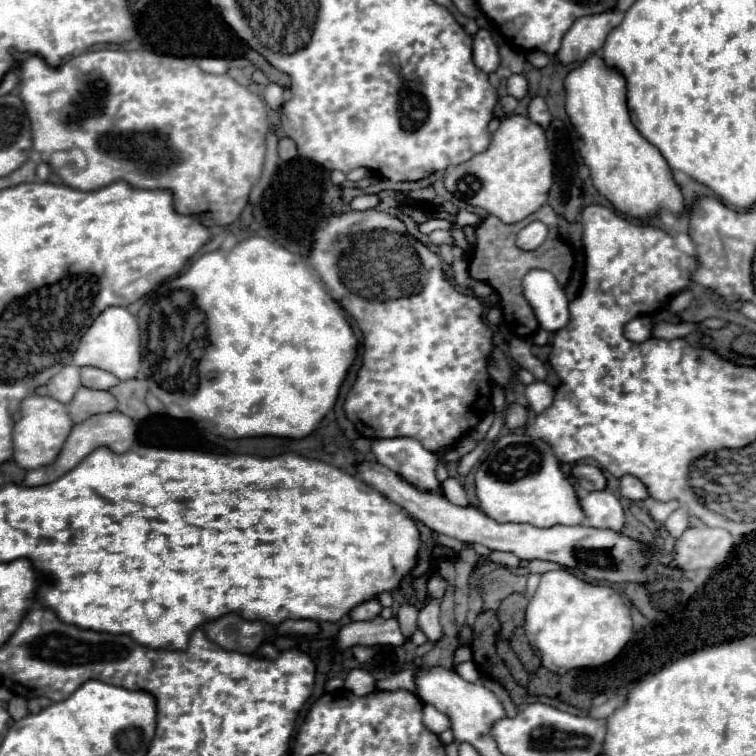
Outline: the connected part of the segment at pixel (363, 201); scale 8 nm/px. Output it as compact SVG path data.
M362 195L362 197L356 197L352 201L352 209L370 209L370 207L376 207L380 203L378 195Z

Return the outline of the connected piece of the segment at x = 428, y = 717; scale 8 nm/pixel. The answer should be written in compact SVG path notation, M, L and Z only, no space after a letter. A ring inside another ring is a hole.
M424 705L424 725L426 725L432 733L440 735L440 733L444 733L444 731L450 727L450 717L444 715L444 713L440 713L436 707Z

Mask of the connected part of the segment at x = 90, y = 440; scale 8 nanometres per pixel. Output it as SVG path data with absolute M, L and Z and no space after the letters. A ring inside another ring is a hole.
M118 411L92 415L86 421L76 423L72 427L72 431L70 431L70 435L68 435L68 439L66 439L66 443L64 443L58 459L54 463L50 463L50 465L44 465L44 467L28 471L28 475L24 479L24 485L36 487L36 485L44 485L44 483L56 481L60 475L68 473L72 467L76 467L76 463L80 463L80 459L84 459L84 455L90 455L96 447L110 447L116 453L128 451L136 443L136 431L134 429L136 429L136 423L130 417L126 417L126 415L118 413Z

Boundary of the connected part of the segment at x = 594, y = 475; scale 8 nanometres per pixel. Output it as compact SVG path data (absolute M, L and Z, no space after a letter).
M574 463L572 465L572 475L578 479L580 487L586 491L600 491L606 489L606 479L602 471L594 465L588 463Z

